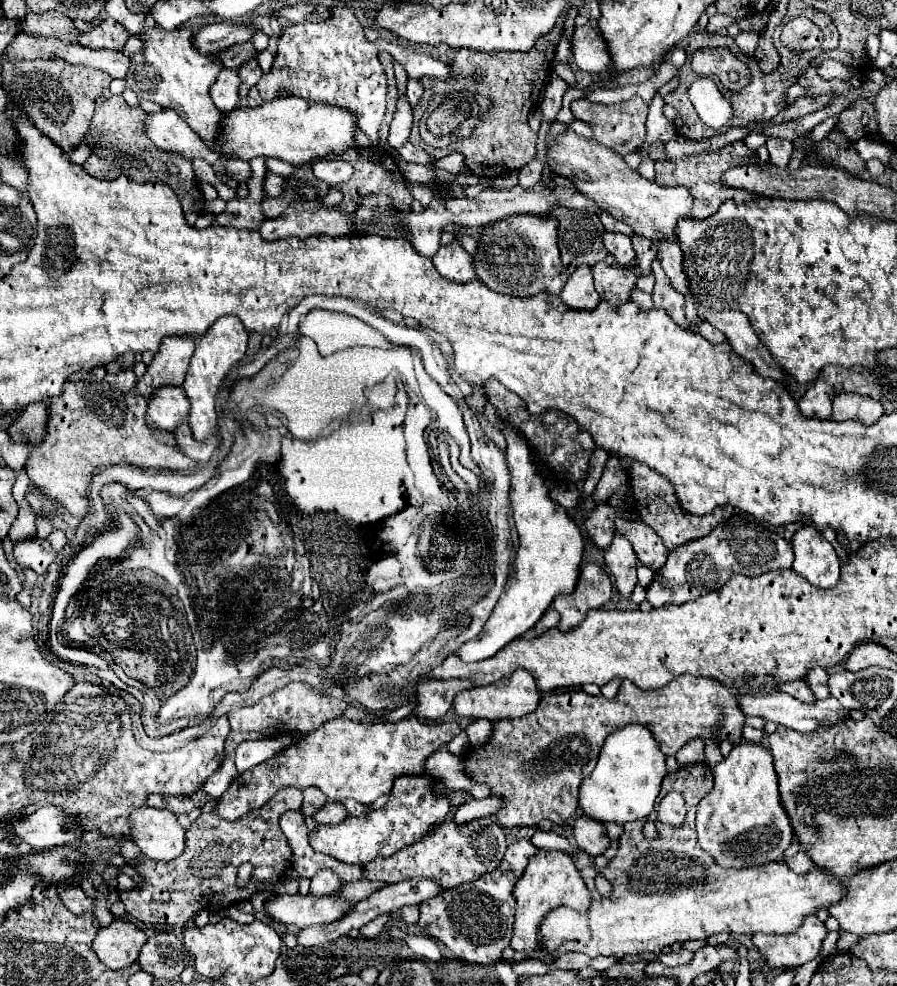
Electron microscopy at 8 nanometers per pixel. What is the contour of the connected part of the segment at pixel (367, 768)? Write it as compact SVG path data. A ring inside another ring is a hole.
M337 717L311 731L273 759L237 775L221 795L215 813L227 821L235 821L249 811L263 807L283 787L317 787L329 797L329 801L341 803L345 799L355 799L369 805L377 797L389 793L397 777L423 773L425 759L441 745L447 745L459 731L461 727L455 721L431 727L417 717L407 717L397 723L371 725Z

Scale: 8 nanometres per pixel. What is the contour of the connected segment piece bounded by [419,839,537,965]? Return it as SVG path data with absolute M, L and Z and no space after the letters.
M517 839L513 845L509 845L501 865L495 871L479 877L473 883L443 891L447 897L441 893L421 903L419 927L433 939L443 941L445 947L451 949L459 959L481 965L495 965L501 957L501 951L511 943L515 911L511 891L535 853L537 849L529 843L529 839Z

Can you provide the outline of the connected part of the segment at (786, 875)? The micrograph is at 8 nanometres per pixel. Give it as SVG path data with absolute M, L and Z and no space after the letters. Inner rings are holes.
M695 763L695 765L687 765L687 767L681 767L679 771L675 773L667 773L665 779L663 779L663 785L661 785L661 797L665 797L669 791L677 791L685 797L685 803L687 803L687 819L683 823L683 827L675 829L675 827L667 827L667 825L661 825L659 821L657 823L657 837L653 841L645 839L643 837L643 823L645 819L639 819L639 821L629 821L625 823L625 831L619 839L619 853L615 859L609 861L609 865L605 869L593 869L593 867L587 867L587 889L591 891L593 899L591 899L591 907L587 913L579 913L579 911L571 911L571 909L553 909L549 911L549 915L545 915L545 919L541 921L541 927L539 927L539 949L553 955L553 957L561 957L565 953L571 953L571 951L577 951L577 953L585 953L589 957L599 957L599 955L605 955L605 957L617 957L617 961L623 961L625 955L637 955L637 953L661 953L665 947L669 947L671 943L679 941L689 941L689 939L705 939L705 937L711 937L711 935L717 935L721 931L727 931L731 935L741 935L741 933L747 933L747 935L753 935L753 933L793 933L801 927L803 919L811 913L815 913L819 907L829 907L831 903L837 903L841 897L845 897L845 891L841 887L841 883L829 875L829 871L823 871L823 869L817 869L813 867L807 875L797 875L793 873L785 863L769 863L765 867L741 867L741 869L723 869L723 867L717 867L717 863L713 863L713 857L707 853L707 851L701 851L699 843L697 843L697 833L695 833L695 813L697 813L697 803L713 789L713 773L711 773L711 767L705 765L705 763ZM597 871L603 871L603 875L609 879L609 883L613 885L613 893L609 897L603 897L597 893L595 889L595 875Z

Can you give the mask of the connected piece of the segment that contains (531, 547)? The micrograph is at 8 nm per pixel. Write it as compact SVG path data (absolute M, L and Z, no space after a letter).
M509 425L503 427L503 435L507 441L505 459L511 473L511 505L513 505L515 527L519 533L519 549L513 563L513 573L507 579L507 587L497 607L493 609L489 621L485 623L483 631L457 651L457 655L465 663L493 657L507 643L511 643L513 639L521 637L527 629L531 629L557 595L573 593L579 577L581 555L583 555L581 529L567 515L567 511L563 511L563 507L559 507L555 501L549 499L547 493L549 483L545 477L539 475L537 467L533 465L529 445Z

